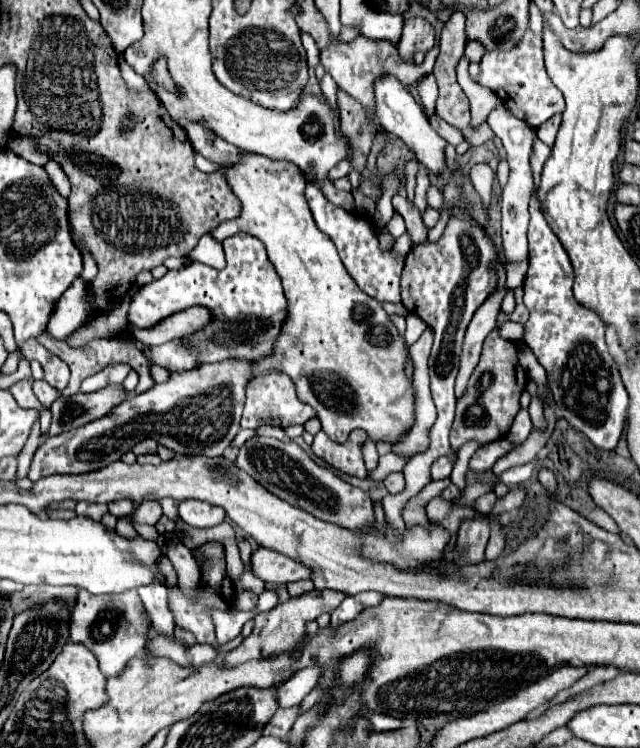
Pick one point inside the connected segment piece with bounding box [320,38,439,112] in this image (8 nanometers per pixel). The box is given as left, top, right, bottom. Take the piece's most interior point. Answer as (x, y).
(354, 65)

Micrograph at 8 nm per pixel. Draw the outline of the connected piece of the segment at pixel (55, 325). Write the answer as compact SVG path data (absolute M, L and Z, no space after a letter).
M76 278L76 282L72 282L70 288L60 296L56 312L52 314L48 324L52 338L62 340L82 322L92 318L92 310L88 302L84 302L84 292L86 292L86 282L82 278Z

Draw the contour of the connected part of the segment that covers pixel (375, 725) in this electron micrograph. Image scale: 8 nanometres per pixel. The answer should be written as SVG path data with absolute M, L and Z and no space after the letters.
M366 713L362 716L357 717L368 717L371 722L372 730L383 730L388 731L390 729L398 728L398 724L402 723L402 719L388 716L387 714L380 713Z

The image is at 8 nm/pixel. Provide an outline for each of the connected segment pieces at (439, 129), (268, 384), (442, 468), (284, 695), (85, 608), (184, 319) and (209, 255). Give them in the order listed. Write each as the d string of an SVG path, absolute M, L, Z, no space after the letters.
M435 113L429 119L432 128L445 139L451 145L459 145L464 141L464 137L460 130L455 127L452 127L447 122L439 118Z
M264 370L260 374L254 374L246 386L246 406L242 414L242 428L260 428L264 424L278 426L278 428L288 428L292 424L304 424L306 420L314 418L316 412L298 400L294 382L290 380L288 374L278 372L278 370Z
M444 456L438 458L432 466L432 480L442 480L442 478L448 478L450 472L452 472L452 466L454 466L454 460L450 456Z
M304 668L300 672L296 672L288 682L280 684L276 688L276 702L280 708L290 708L290 706L298 706L300 700L310 694L310 690L316 686L320 678L320 668Z
M78 590L78 602L72 612L70 640L84 644L98 656L100 670L106 678L120 674L126 662L134 656L142 656L152 630L152 620L136 590L128 594L116 594L112 598L92 598L86 590Z
M196 306L196 310L184 310L184 312L178 312L178 314L172 314L168 316L166 320L162 320L158 326L154 328L136 328L129 327L129 331L136 338L140 340L142 344L150 344L150 346L156 346L156 344L164 344L168 340L176 340L176 338L182 338L184 334L192 334L192 332L198 332L202 330L204 326L208 324L208 312L206 310L200 310Z
M206 234L206 236L200 238L196 248L186 258L188 260L198 260L198 262L214 266L214 268L220 268L220 256L222 256L222 244L212 240L210 234Z

